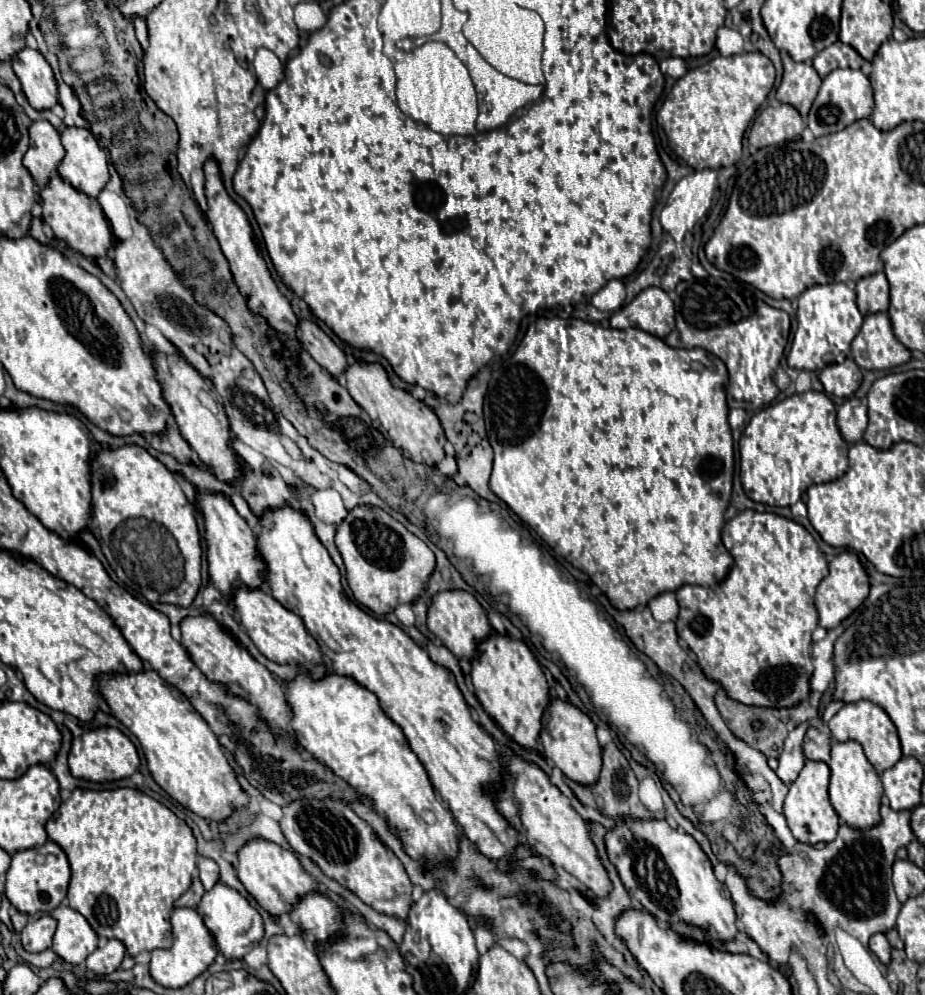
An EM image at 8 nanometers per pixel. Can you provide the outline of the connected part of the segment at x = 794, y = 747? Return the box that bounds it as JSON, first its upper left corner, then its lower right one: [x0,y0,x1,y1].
[777,723,809,785]

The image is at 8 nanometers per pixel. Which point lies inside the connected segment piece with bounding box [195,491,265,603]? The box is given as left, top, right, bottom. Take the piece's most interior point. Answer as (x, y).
(232, 555)

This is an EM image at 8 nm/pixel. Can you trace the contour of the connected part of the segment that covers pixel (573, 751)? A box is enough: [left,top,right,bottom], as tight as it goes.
[541,699,601,785]

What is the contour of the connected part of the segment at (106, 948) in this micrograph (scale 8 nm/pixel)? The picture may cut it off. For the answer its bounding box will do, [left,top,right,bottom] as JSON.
[85,939,125,975]

